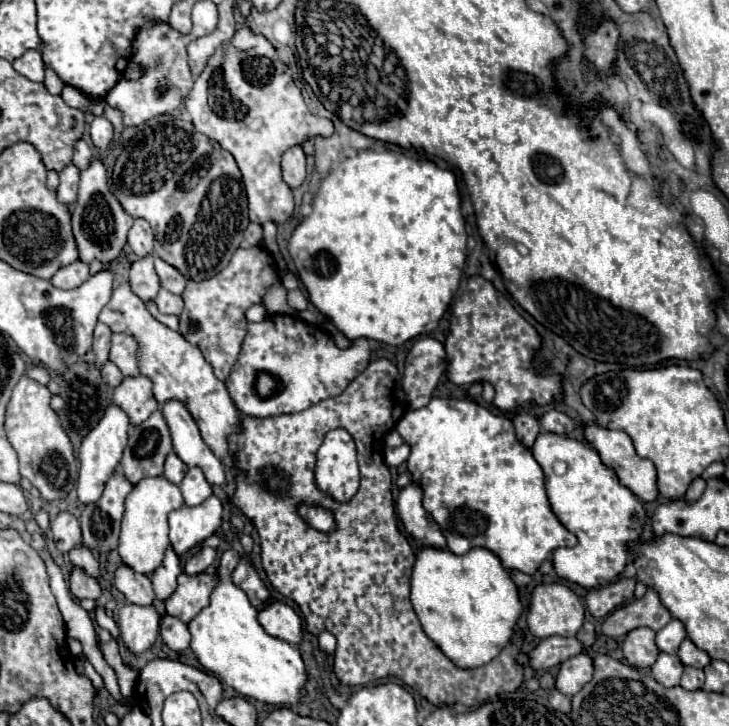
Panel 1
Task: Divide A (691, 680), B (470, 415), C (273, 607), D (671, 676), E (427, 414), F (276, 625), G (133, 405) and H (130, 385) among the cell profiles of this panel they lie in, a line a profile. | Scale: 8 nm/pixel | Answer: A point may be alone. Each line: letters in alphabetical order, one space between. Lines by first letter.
A
B E
C F
D
G H

